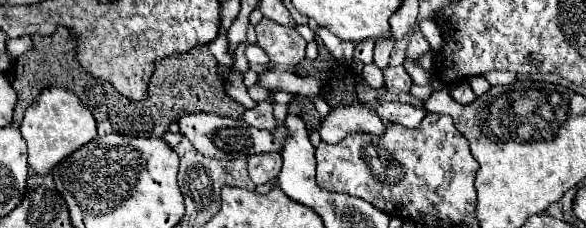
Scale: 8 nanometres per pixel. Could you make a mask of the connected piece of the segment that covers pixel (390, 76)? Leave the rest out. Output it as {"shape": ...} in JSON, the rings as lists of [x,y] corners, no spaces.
{"shape":[[[399,65],[385,69],[385,85],[389,93],[407,93],[413,81],[409,79],[409,73]]]}

